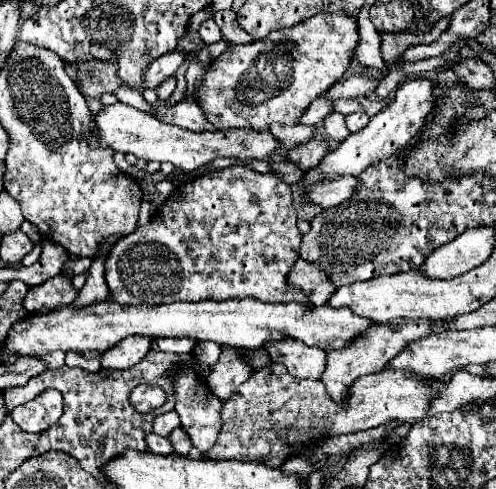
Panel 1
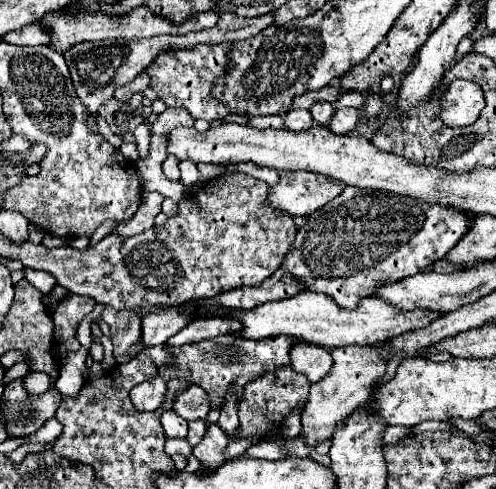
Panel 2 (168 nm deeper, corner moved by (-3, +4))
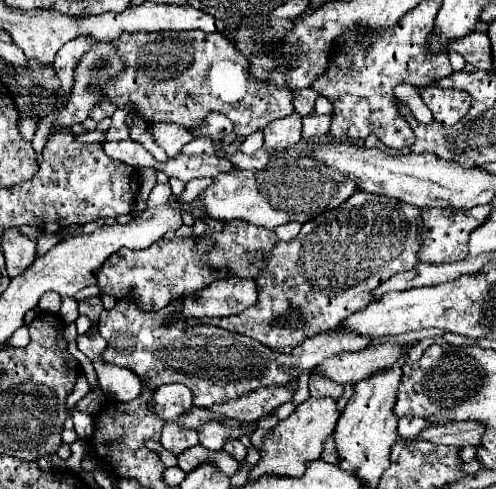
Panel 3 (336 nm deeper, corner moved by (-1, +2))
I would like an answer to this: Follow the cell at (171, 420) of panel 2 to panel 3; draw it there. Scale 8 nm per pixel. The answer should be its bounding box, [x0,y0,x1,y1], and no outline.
[160,423,198,455]

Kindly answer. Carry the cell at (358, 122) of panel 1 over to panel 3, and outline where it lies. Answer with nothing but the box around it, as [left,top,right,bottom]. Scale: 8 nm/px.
[302,115,332,137]

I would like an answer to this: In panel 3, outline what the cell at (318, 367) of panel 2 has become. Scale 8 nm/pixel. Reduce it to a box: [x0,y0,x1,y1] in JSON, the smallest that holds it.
[310,371,342,399]

